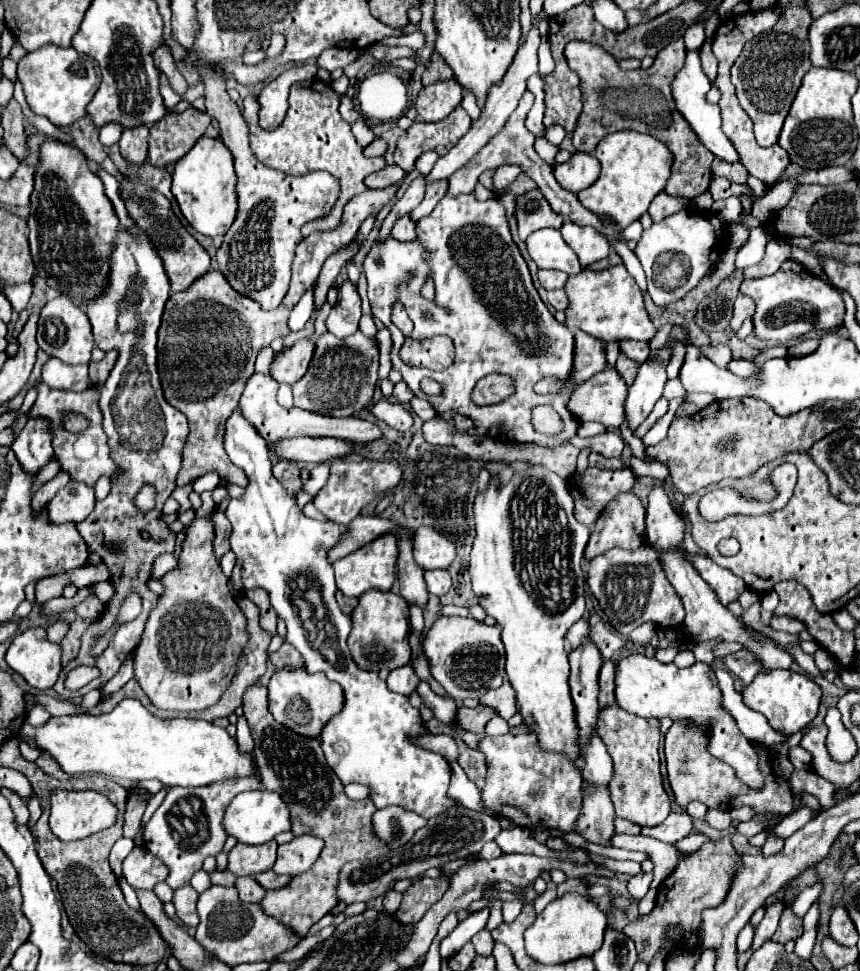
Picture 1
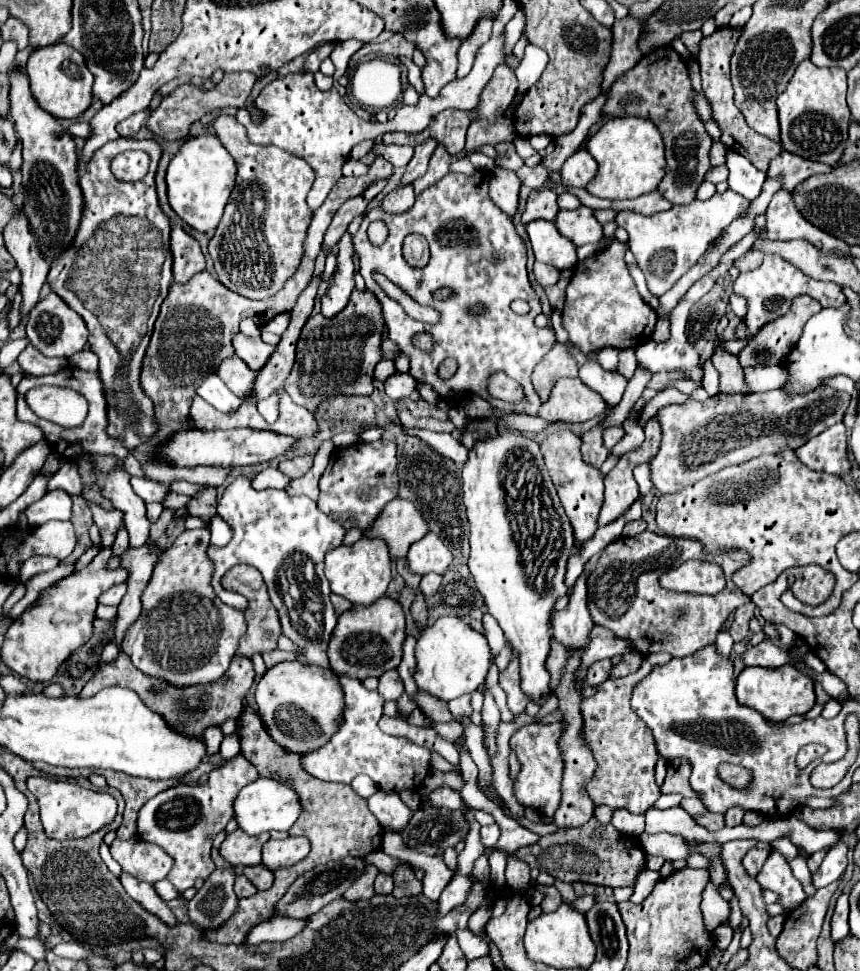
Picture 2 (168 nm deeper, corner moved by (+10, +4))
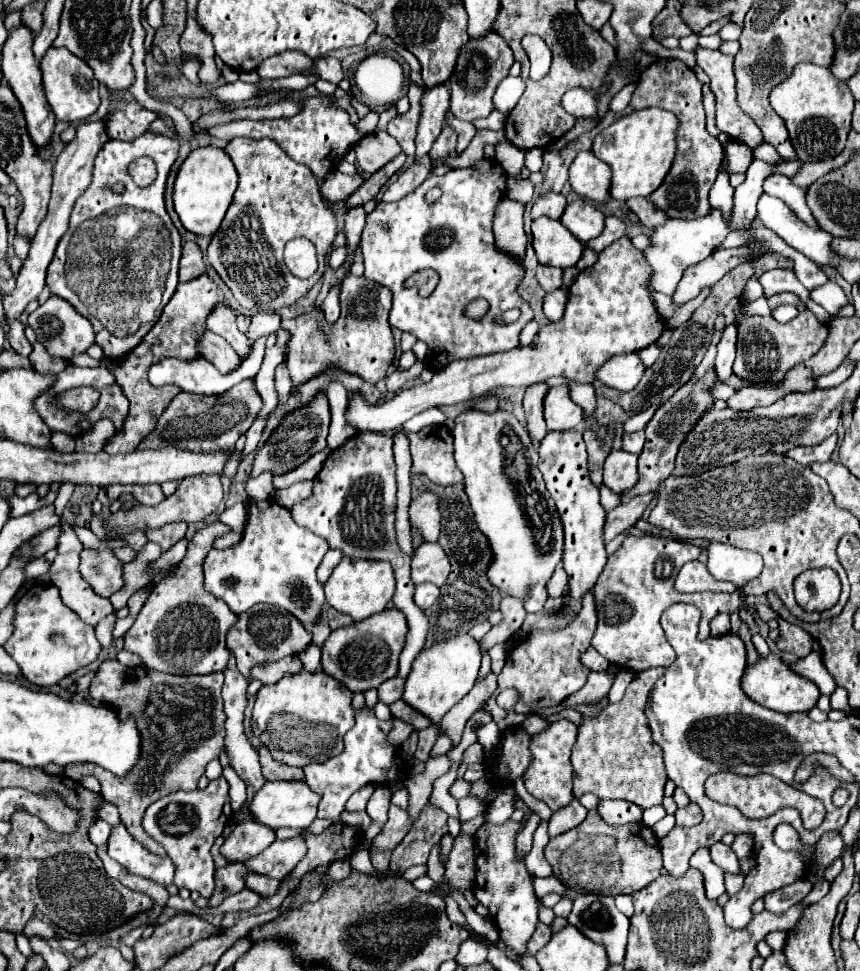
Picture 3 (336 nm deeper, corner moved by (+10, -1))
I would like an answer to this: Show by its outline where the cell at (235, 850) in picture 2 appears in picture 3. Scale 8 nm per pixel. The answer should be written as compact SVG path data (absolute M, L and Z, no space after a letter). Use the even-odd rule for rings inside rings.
M247 820L235 826L235 830L221 846L221 854L229 862L247 862L249 858L261 854L273 842L275 842L275 830L263 828L263 824Z

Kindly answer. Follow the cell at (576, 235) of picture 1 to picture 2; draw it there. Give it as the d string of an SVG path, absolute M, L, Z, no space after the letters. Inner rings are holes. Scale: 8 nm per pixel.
M579 207L575 211L559 211L555 217L555 225L559 233L567 237L575 247L597 243L603 237L601 225L597 223L589 207Z

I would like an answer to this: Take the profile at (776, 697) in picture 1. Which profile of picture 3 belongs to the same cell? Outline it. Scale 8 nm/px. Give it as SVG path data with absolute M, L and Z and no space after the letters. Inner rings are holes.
M777 654L761 658L753 666L749 666L743 680L741 680L741 686L743 686L743 692L751 700L755 700L757 704L761 704L761 706L765 706L769 710L783 712L783 714L809 712L817 704L817 700L821 696L819 688L811 680L805 680L797 672L793 672L791 666L787 662L783 662L781 656L777 656Z

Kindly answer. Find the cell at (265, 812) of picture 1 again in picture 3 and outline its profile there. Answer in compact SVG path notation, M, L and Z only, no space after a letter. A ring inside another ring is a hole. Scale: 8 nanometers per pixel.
M277 780L267 782L253 798L251 812L257 822L279 830L279 828L307 828L317 818L319 794L313 792L305 782L291 782L291 780Z

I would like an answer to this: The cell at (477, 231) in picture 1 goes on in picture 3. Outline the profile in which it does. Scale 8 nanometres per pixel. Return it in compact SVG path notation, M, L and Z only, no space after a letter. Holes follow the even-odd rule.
M483 158L469 168L449 170L445 176L431 174L403 200L391 204L379 202L367 216L361 236L365 276L393 292L391 326L403 332L413 332L419 340L425 340L431 358L439 364L437 368L457 358L473 358L517 348L521 328L533 320L531 306L517 294L517 286L523 278L521 262L499 254L493 242L493 216L497 202L505 192L505 170L499 162ZM435 186L443 190L443 196L437 202L427 204L423 196ZM383 224L387 228L383 228ZM421 268L433 268L441 276L441 282L429 298L421 298L417 290L405 290L403 286L405 278ZM477 298L489 302L489 312L483 318L473 320L463 312L467 304ZM509 308L521 310L519 320L507 326L497 326L493 318Z

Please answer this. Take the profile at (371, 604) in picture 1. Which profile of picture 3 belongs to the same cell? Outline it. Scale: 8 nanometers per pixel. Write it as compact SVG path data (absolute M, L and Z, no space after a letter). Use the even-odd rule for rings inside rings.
M387 608L363 622L353 622L347 628L337 628L323 644L321 666L323 672L345 684L351 692L365 692L377 688L385 680L393 678L399 668L399 652L407 638L407 622L403 612Z

